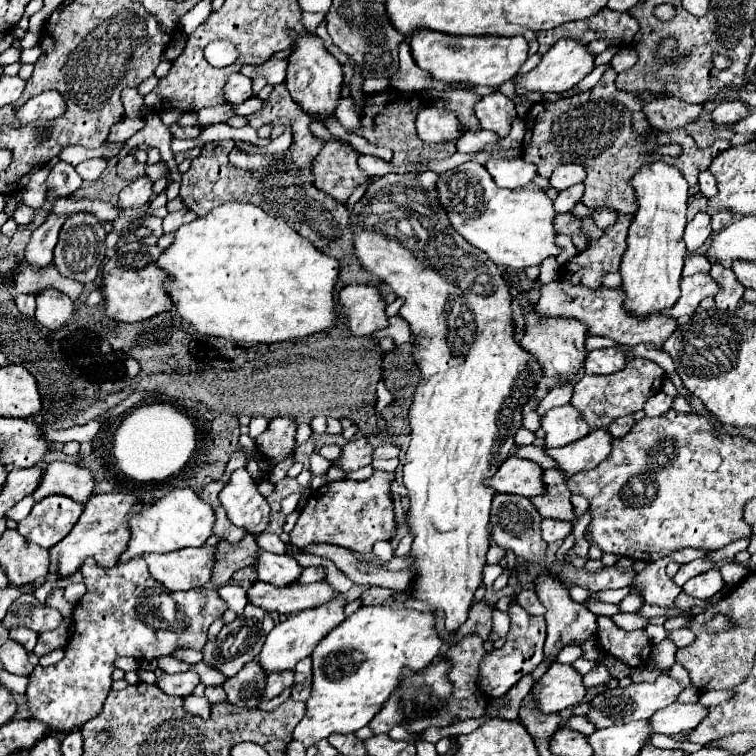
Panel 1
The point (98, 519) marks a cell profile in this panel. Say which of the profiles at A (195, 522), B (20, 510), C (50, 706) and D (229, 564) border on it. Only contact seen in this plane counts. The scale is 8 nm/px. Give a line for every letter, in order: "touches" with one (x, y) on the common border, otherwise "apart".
A: touches (130, 532)
B: apart
C: touches (97, 563)
D: apart

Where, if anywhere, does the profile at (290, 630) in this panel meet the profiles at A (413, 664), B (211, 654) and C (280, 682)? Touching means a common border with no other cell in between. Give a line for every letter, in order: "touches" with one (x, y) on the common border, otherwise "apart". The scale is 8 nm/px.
A: touches (325, 636)
B: touches (262, 647)
C: touches (281, 671)

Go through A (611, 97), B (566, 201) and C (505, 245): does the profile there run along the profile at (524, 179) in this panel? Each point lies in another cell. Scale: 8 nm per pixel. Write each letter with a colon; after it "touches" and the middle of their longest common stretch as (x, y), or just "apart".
A: touches (532, 163)
B: apart
C: touches (499, 185)

